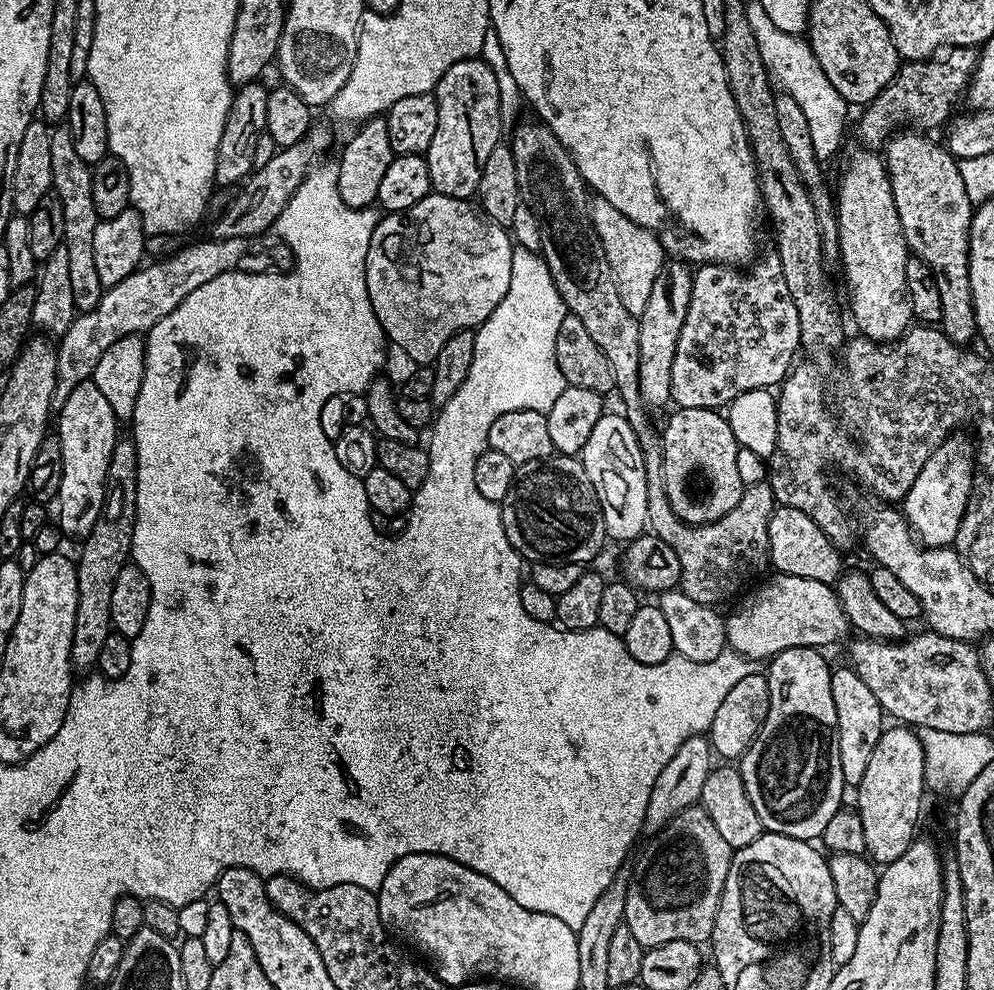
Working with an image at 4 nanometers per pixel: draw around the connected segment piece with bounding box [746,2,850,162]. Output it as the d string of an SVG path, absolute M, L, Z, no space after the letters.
M758 2L747 5L746 18L750 20L750 30L754 32L754 42L758 42L758 50L769 77L774 81L775 87L783 95L789 96L798 110L802 110L802 114L806 114L810 138L814 141L814 154L818 154L821 162L828 162L840 148L850 105L844 101L842 94L838 94L838 90L834 90L834 86L830 86L826 70L818 66L818 58L814 58L814 50L803 35L795 36L786 34L786 30L778 30L778 26L774 26L774 22L766 18L766 10L762 10Z

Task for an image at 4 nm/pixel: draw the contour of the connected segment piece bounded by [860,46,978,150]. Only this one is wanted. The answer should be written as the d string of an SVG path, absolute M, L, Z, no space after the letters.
M945 46L933 52L927 60L910 60L901 63L896 76L863 109L860 116L860 136L872 150L879 149L893 130L908 126L913 120L920 130L932 130L953 115L952 107L961 103L976 69L978 52L975 47Z

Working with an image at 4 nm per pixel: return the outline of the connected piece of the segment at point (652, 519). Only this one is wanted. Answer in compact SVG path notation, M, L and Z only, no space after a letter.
M517 123L512 132L510 147L514 166L518 170L518 186L523 204L528 206L540 227L540 252L554 278L554 286L571 315L582 318L582 326L590 338L598 342L606 362L614 370L615 391L620 392L623 411L630 426L636 431L644 465L648 475L648 522L651 531L678 554L682 574L678 585L696 602L720 606L743 584L748 584L760 571L769 567L770 518L776 511L776 495L771 483L747 485L734 510L709 524L688 524L672 509L668 498L668 485L664 482L664 445L658 428L648 421L644 391L640 389L640 358L638 356L637 316L630 314L618 298L618 286L606 262L606 250L594 230L590 189L580 177L572 155L562 142L548 129L547 124Z

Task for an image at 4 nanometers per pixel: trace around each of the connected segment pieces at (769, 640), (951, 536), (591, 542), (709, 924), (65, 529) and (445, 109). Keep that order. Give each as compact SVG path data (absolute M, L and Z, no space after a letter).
M783 574L775 578L777 580L773 584L764 584L753 596L746 597L744 605L732 617L727 617L727 647L731 651L748 657L752 662L764 659L767 661L787 648L827 649L827 644L838 643L847 632L850 632L848 618L833 585Z
M949 434L929 454L922 470L914 478L914 486L910 486L902 501L904 518L925 548L955 545L958 530L969 515L973 503L972 479L978 476L978 448L971 435L956 435Z
M553 454L544 460L519 465L516 480L510 486L510 494L506 494L500 504L500 517L506 538L510 538L510 546L514 546L514 550L528 562L551 560L584 566L587 560L594 559L603 550L606 541L604 515L594 482L590 482L590 474L586 474L583 459L574 456Z
M699 806L682 810L649 840L652 841L641 850L636 865L630 868L623 924L633 932L634 938L638 938L638 942L646 950L679 940L697 946L703 945L703 940L704 943L711 941L733 848L726 842L726 838L722 838L722 834L718 834L714 822L710 822L710 814L706 814L706 810Z
M91 382L79 384L66 398L66 402L59 405L60 429L58 435L62 442L62 486L58 497L60 504L60 520L58 527L65 537L77 536L83 538L90 534L94 522L98 522L98 514L104 505L104 487L108 481L108 467L112 451L118 439L118 421L114 411L110 408L106 397L98 390L98 387Z
M483 59L459 60L442 74L434 95L438 102L438 126L426 153L432 192L468 200L479 193L482 166L486 166L490 150L502 140L497 79Z

